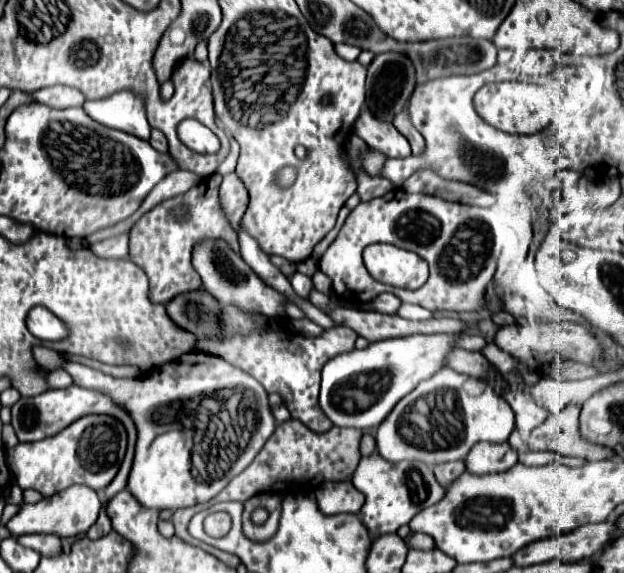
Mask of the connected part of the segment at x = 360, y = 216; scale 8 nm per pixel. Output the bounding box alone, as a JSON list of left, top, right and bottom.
[319,189,533,311]

